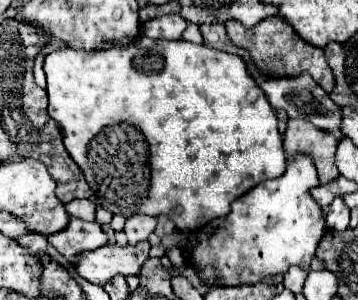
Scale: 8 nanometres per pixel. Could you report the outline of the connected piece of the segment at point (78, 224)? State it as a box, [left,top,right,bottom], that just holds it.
[47,218,107,264]

